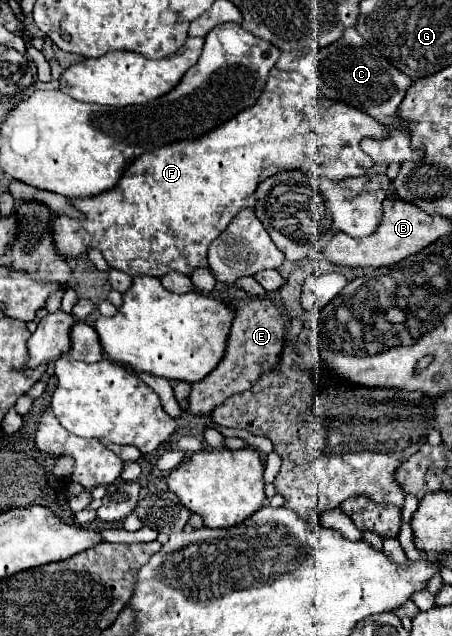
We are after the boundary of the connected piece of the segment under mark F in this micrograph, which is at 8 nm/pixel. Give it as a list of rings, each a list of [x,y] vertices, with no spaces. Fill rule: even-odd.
[[[273,68],[267,78],[265,90],[255,106],[239,112],[233,120],[221,124],[199,140],[183,140],[163,146],[151,154],[143,154],[127,168],[117,188],[103,192],[101,196],[71,200],[71,204],[85,214],[85,220],[77,222],[67,216],[55,214],[55,248],[63,256],[79,256],[93,246],[101,250],[111,268],[123,270],[129,276],[139,276],[145,272],[149,276],[161,278],[169,270],[177,270],[189,276],[197,266],[207,266],[207,248],[225,230],[231,218],[241,208],[255,206],[255,188],[267,176],[273,176],[279,170],[293,168],[303,168],[313,178],[329,180],[343,180],[367,174],[367,168],[373,162],[359,146],[365,136],[383,140],[385,128],[357,108],[323,98],[319,88],[311,86],[301,74]]]

